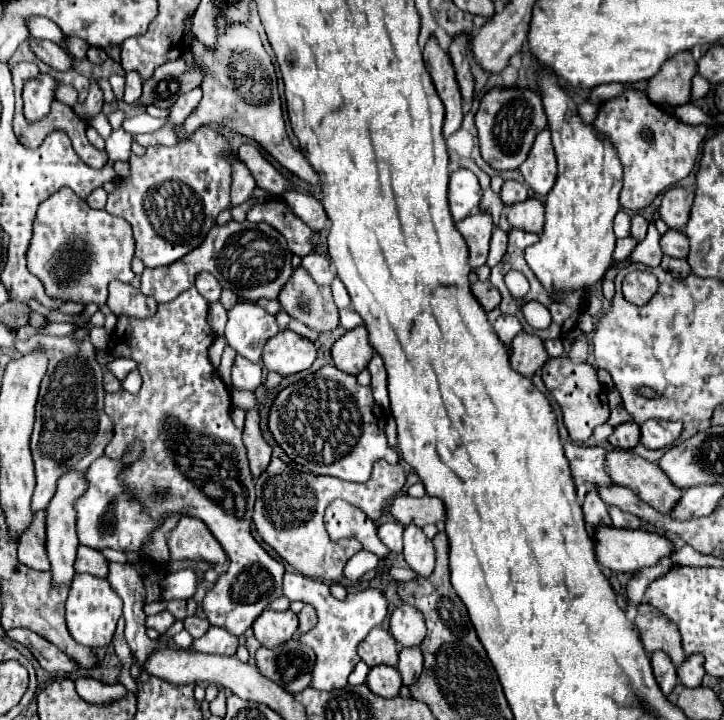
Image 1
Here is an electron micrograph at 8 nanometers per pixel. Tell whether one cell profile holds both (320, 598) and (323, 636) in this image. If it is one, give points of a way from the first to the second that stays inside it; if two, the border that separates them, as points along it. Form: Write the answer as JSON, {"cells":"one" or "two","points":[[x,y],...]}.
{"cells":"one","points":[[323,617]]}

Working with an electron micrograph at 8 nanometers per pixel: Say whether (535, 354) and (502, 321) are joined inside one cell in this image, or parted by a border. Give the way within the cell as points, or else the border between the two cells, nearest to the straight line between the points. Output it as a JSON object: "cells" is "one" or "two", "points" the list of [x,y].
{"cells":"two","points":[[509,347],[513,343],[515,336],[522,331]]}

